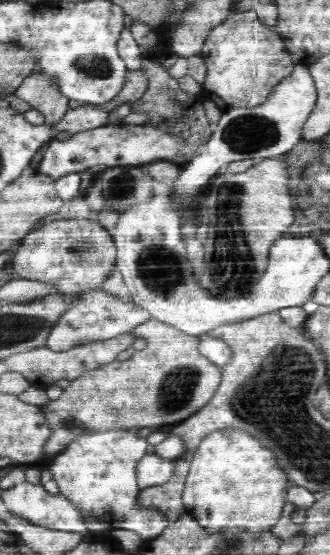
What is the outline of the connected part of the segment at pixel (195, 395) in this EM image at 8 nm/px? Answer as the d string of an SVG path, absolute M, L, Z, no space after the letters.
M152 317L134 327L132 333L146 337L147 347L142 351L136 350L127 361L114 360L80 373L62 389L62 395L58 399L51 400L44 406L50 437L42 445L41 459L46 455L60 454L81 435L126 430L144 433L164 424L175 425L210 401L220 383L220 368L196 352L197 336L188 335L181 329Z

